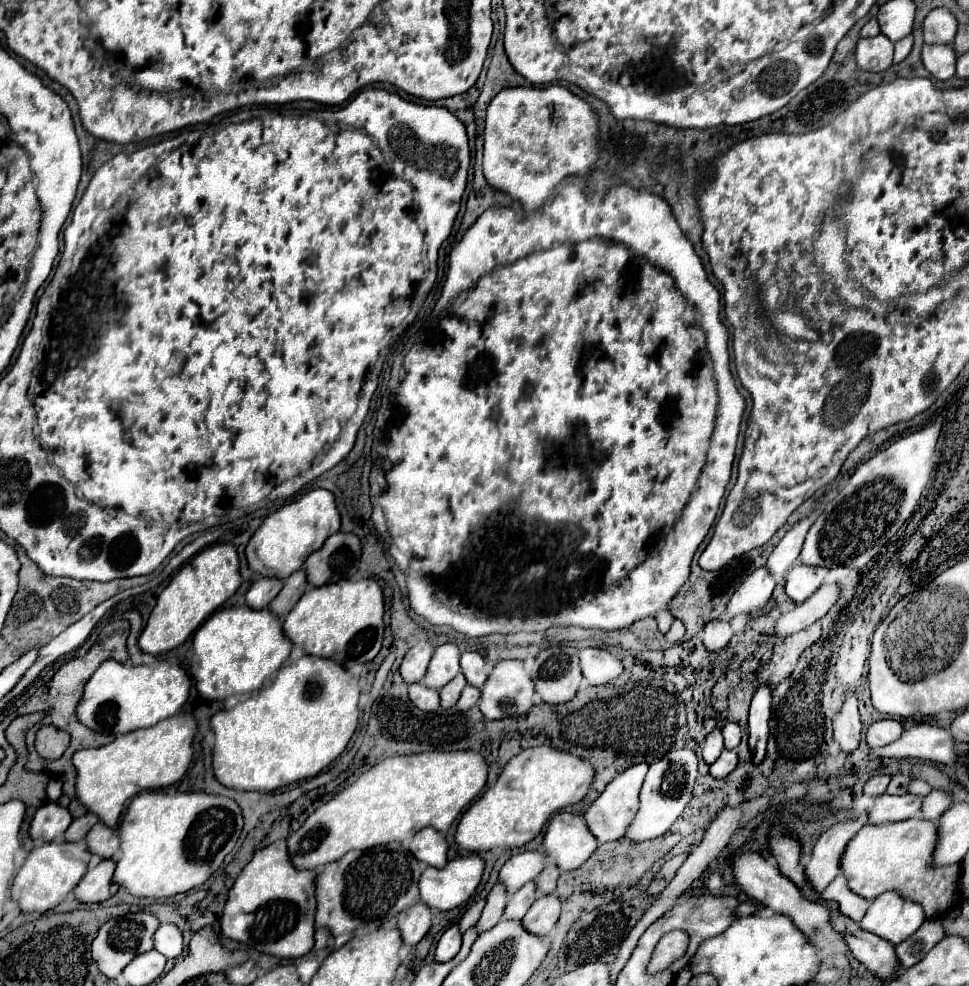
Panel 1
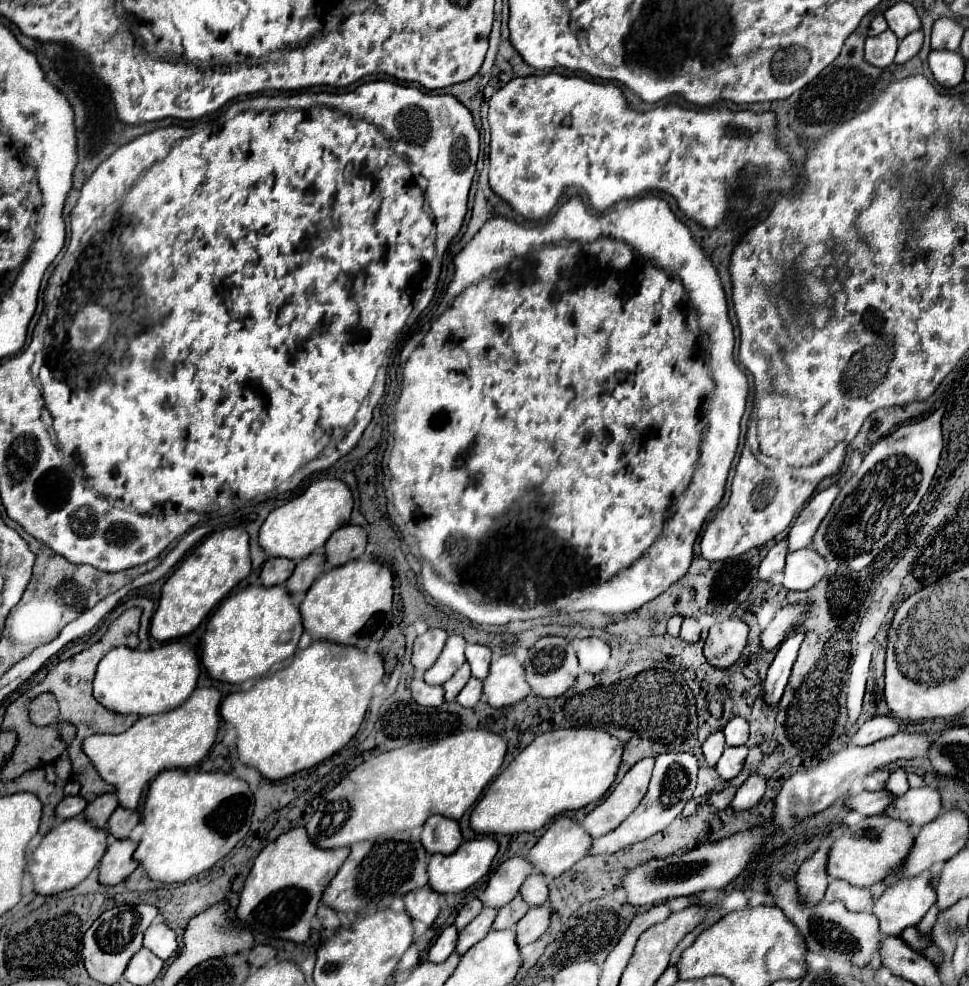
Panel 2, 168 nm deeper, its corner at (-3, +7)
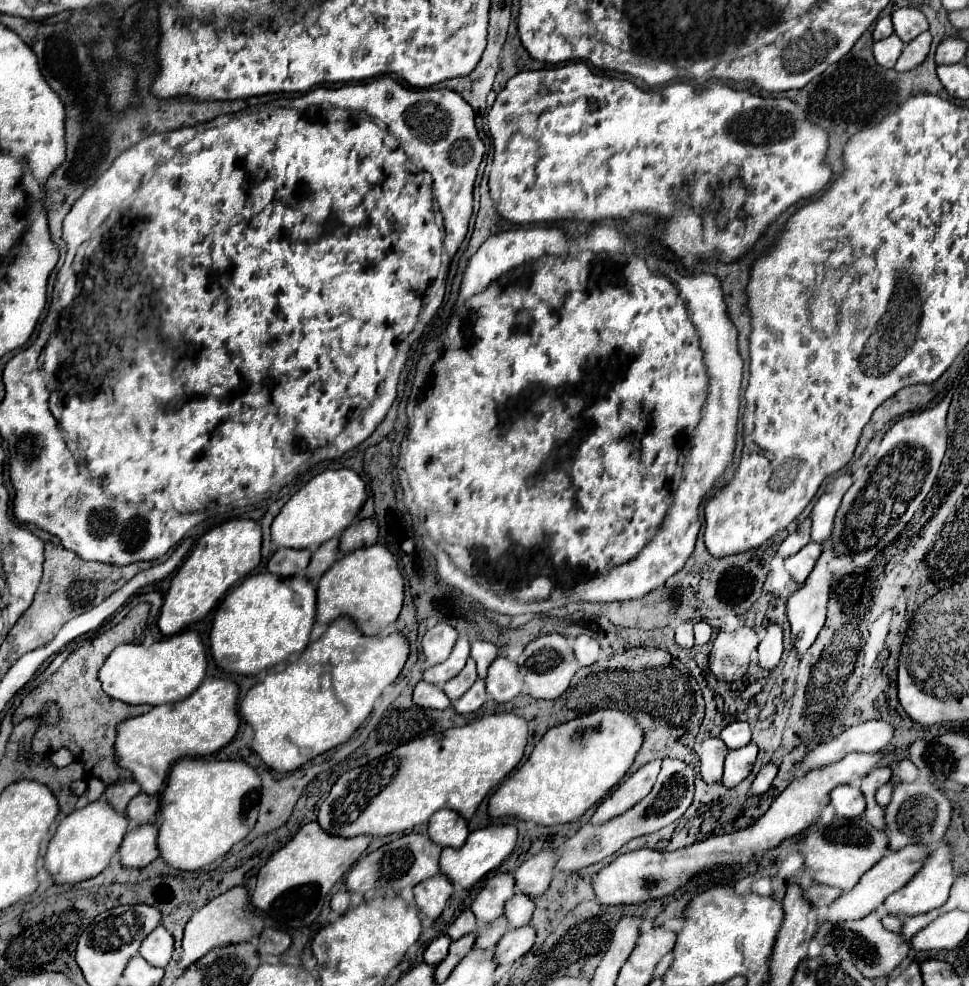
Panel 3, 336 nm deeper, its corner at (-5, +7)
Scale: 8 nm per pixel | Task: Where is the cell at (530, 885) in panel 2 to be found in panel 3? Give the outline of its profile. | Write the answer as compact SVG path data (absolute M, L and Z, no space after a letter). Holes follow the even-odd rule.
M516 892L508 902L506 902L506 916L510 918L510 926L518 928L518 926L526 926L532 920L532 914L536 910L536 904L532 898L528 898L526 894Z

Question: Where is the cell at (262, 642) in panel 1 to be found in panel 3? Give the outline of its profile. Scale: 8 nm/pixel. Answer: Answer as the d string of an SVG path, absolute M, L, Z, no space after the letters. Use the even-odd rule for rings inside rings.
M274 574L250 576L226 594L214 614L210 632L212 658L216 666L228 674L256 676L306 648L314 616L316 590L308 578L278 578Z

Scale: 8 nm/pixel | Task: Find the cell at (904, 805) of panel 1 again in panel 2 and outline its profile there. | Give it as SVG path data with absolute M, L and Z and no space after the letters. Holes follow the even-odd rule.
M880 790L880 792L852 794L844 800L844 806L848 810L856 810L864 816L876 816L876 814L882 814L884 808L892 802L894 802L894 796L890 796L886 790Z

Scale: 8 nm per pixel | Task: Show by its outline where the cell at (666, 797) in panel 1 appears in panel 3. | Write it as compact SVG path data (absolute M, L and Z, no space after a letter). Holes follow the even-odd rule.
M678 758L662 760L662 770L658 774L658 780L656 780L652 792L646 798L642 798L638 802L638 806L630 808L626 814L622 814L618 818L612 818L610 822L604 822L602 826L584 824L572 838L568 838L562 844L562 854L560 854L556 870L574 872L574 870L580 870L584 866L596 864L596 862L612 856L614 852L618 852L632 838L658 832L658 830L666 828L668 824L676 822L692 804L692 798L694 798L694 776L696 776L696 772L694 772L692 764L686 764L686 762L682 762Z

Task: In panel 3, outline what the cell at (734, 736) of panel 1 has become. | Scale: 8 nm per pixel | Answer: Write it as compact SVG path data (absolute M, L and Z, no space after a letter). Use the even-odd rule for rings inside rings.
M732 722L720 732L720 738L724 740L724 744L730 750L742 748L742 746L750 744L750 726L748 726L748 722Z

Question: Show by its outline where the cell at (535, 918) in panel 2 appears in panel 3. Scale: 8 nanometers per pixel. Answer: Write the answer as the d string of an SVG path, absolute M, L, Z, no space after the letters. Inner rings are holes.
M530 924L522 928L510 928L510 932L506 932L496 946L498 964L510 964L528 954L528 950L534 946L534 938L536 928Z

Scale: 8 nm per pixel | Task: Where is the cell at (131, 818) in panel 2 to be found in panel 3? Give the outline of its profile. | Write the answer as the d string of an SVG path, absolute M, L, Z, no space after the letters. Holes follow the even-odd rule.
M138 794L136 798L130 800L130 804L126 808L126 816L134 824L148 824L148 822L154 822L156 810L158 810L158 798L156 796Z

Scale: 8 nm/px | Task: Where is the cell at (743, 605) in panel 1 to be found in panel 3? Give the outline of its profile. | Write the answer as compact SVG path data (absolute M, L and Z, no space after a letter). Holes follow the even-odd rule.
M806 518L802 524L802 528L798 528L796 532L792 532L778 548L778 556L788 558L792 554L796 554L802 546L806 546L810 542L810 518Z

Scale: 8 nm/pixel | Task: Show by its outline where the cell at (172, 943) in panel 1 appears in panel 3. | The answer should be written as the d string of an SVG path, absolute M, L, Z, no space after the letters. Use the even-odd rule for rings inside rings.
M162 924L154 928L154 932L146 936L146 940L140 946L140 954L152 966L160 966L160 968L164 968L170 962L172 952L174 952L174 938Z

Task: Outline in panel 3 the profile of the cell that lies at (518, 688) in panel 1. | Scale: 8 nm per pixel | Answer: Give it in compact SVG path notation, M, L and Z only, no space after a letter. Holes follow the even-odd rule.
M498 656L486 678L486 690L496 702L510 702L524 690L524 680L516 662Z

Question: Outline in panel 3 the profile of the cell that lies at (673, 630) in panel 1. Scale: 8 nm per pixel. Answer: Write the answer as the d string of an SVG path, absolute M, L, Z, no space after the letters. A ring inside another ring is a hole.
M696 622L694 624L694 638L696 638L696 644L706 644L710 640L710 634L712 634L712 628L706 624L706 622Z

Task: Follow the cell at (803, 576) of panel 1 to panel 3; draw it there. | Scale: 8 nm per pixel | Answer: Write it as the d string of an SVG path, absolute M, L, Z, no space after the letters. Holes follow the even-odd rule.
M808 542L806 548L802 548L800 552L796 552L792 558L786 558L786 570L790 572L790 576L798 582L804 584L808 574L814 570L820 554L822 554L824 546L816 544L816 542Z

